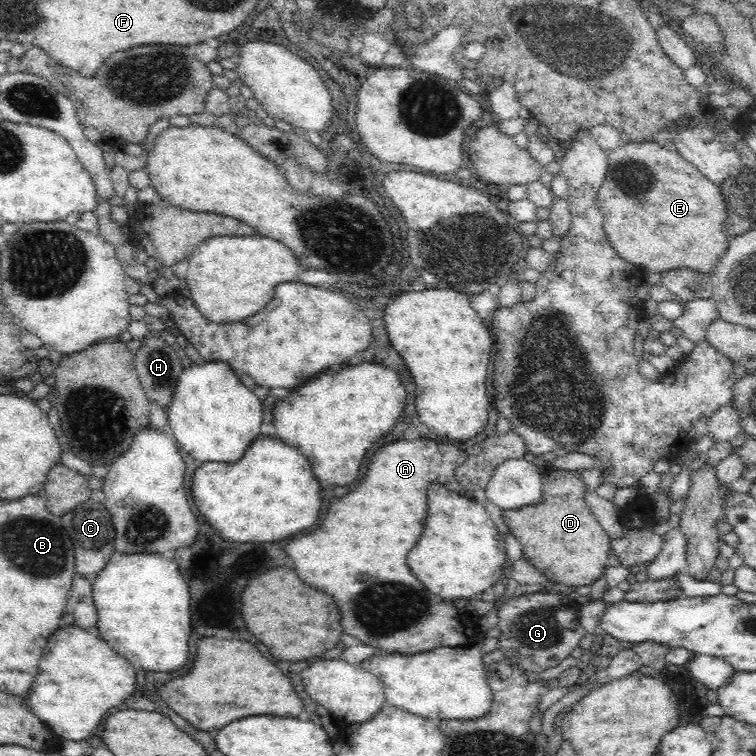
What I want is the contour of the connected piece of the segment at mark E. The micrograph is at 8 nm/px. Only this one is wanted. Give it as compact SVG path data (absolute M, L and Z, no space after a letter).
M627 140L624 146L618 146L612 150L606 150L608 155L608 170L604 179L604 183L597 195L597 207L603 216L603 227L612 245L612 248L620 257L626 261L638 266L641 272L668 272L668 270L680 270L680 268L691 268L700 274L710 277L712 270L716 268L716 262L720 260L720 256L728 250L728 236L723 229L724 221L727 217L727 206L722 196L721 186L715 184L705 178L693 165L685 158L682 158L676 150L667 146L661 146L656 141L632 142Z

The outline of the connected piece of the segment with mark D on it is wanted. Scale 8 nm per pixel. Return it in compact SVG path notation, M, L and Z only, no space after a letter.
M548 470L542 474L541 500L518 509L503 510L510 533L520 540L523 557L549 581L566 587L593 585L604 576L611 538L584 501L586 484L578 471Z

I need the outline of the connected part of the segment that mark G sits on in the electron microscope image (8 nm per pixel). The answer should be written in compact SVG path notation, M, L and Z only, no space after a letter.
M547 591L505 600L497 611L501 633L498 649L524 671L539 673L556 667L571 656L587 633L578 621L579 608L570 597Z

